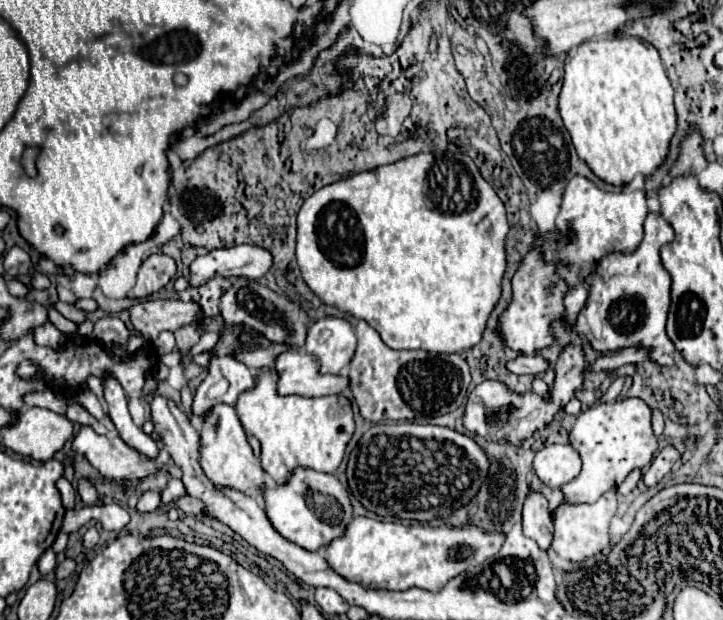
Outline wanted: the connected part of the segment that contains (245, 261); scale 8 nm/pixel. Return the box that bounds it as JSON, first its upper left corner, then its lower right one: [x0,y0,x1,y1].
[189,244,273,284]

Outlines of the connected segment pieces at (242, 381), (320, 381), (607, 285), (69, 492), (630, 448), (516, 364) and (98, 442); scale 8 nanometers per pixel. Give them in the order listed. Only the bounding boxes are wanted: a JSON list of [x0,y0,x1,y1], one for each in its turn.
[[193,350,255,416],[273,352,349,396],[567,212,673,364],[57,478,75,508],[563,398,657,504],[505,354,547,376],[71,426,157,482]]

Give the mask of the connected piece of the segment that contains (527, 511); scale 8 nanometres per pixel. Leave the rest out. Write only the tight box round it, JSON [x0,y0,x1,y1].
[523,492,553,550]

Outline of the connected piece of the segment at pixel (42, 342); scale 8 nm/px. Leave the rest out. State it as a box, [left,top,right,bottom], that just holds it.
[33,322,63,348]

